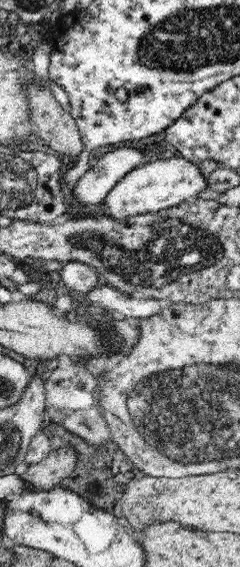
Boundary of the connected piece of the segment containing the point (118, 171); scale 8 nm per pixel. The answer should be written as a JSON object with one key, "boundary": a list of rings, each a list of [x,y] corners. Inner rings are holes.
{"boundary":[[[112,147],[103,151],[97,164],[79,178],[71,190],[72,196],[78,204],[99,204],[104,196],[114,188],[114,184],[134,168],[152,160],[145,152],[132,147]]]}

